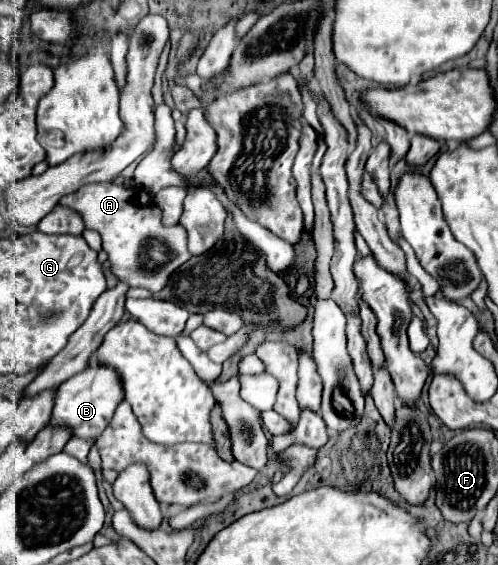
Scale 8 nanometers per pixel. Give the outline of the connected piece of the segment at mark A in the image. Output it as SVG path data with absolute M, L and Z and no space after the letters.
M93 183L87 187L81 187L79 191L65 195L61 199L63 207L71 207L73 211L77 211L85 223L87 229L93 229L101 235L102 249L108 255L111 271L113 275L121 281L125 281L129 287L143 287L151 293L161 291L169 277L173 275L175 269L179 269L185 261L189 261L193 255L187 249L187 231L183 229L181 223L177 225L163 225L161 221L161 209L155 203L155 195L147 193L143 189L137 187L121 187L115 183Z

